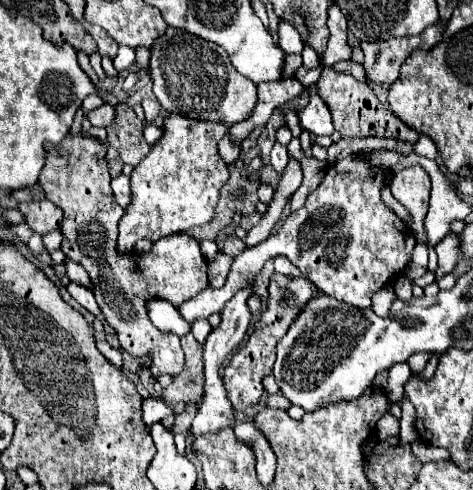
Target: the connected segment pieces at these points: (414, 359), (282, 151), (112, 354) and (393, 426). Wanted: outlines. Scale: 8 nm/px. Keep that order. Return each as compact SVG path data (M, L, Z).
M428 352L412 354L412 356L408 358L408 364L410 364L412 372L422 372L422 370L424 370L424 366L426 366L426 362L428 362L428 358L430 358L430 354L428 354Z
M276 142L276 144L274 144L274 148L272 148L270 164L272 164L272 168L274 168L276 172L280 172L280 174L282 174L282 170L284 170L284 168L286 168L286 164L288 164L288 148Z
M98 341L96 343L98 350L116 366L116 368L122 368L122 352L120 352L120 348L114 348L114 346L110 346L106 341Z
M386 412L376 424L376 434L380 440L386 440L388 436L396 436L398 434L398 418L394 418L390 412Z

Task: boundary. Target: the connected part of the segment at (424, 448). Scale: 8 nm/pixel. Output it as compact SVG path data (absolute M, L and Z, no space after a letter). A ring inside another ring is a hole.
M416 440L412 444L412 452L422 460L422 462L434 462L434 460L450 460L448 456L448 450L446 448L436 448L436 446L430 446L430 444L424 444L420 440Z

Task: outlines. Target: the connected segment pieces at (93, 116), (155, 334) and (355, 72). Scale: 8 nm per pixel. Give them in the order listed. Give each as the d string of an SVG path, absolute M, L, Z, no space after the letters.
M106 104L106 106L100 106L100 108L92 110L92 112L88 112L86 118L92 122L92 126L108 126L108 124L112 124L114 114L116 114L114 106Z
M76 136L76 138L64 138L56 148L52 148L50 144L48 148L48 162L40 172L40 184L44 186L46 198L50 202L54 202L56 206L60 206L64 210L64 222L62 222L62 232L64 232L64 240L62 240L62 250L64 254L82 264L86 268L86 272L92 278L94 284L94 296L96 302L102 310L102 314L106 316L106 322L118 332L118 340L122 344L124 350L128 350L132 356L146 356L152 352L152 364L150 364L150 372L154 378L162 376L162 374L180 374L184 368L184 352L180 346L180 338L173 333L160 332L156 328L152 328L150 320L148 320L148 312L146 312L146 302L152 298L166 298L174 304L182 304L188 298L194 298L196 294L200 294L204 288L208 288L208 260L202 256L198 240L190 238L188 234L174 234L168 238L162 238L162 254L142 254L132 258L122 256L116 252L116 240L118 240L118 222L124 214L124 210L120 208L120 204L114 200L112 188L110 188L110 174L108 174L108 162L106 162L106 146L102 142L98 142L92 136Z
M347 60L337 62L332 68L337 72L352 75L356 80L360 82L366 82L365 71L362 64Z

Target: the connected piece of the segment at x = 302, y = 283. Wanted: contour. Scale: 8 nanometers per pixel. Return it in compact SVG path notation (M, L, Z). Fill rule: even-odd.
M278 272L272 274L270 286L268 286L266 310L262 312L258 326L250 334L248 342L232 356L230 364L224 368L224 378L222 378L224 388L236 410L248 410L260 402L260 396L264 394L262 380L264 376L272 374L272 364L276 360L276 344L284 338L284 332L288 332L288 328L292 326L292 320L296 320L296 316L300 314L300 308L304 308L304 304L308 304L308 300L316 296L318 296L318 290L310 280L302 276L292 278Z

